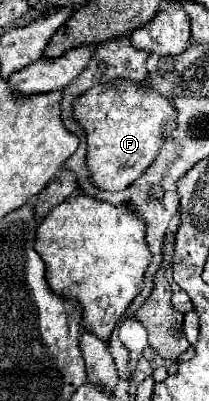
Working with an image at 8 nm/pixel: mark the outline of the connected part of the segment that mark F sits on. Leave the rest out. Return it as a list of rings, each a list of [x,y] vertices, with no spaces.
[[[126,79],[98,83],[82,93],[74,101],[72,117],[86,131],[90,181],[104,191],[122,191],[132,185],[156,157],[168,133],[176,127],[176,111],[166,97],[150,93],[142,85],[134,85]]]

